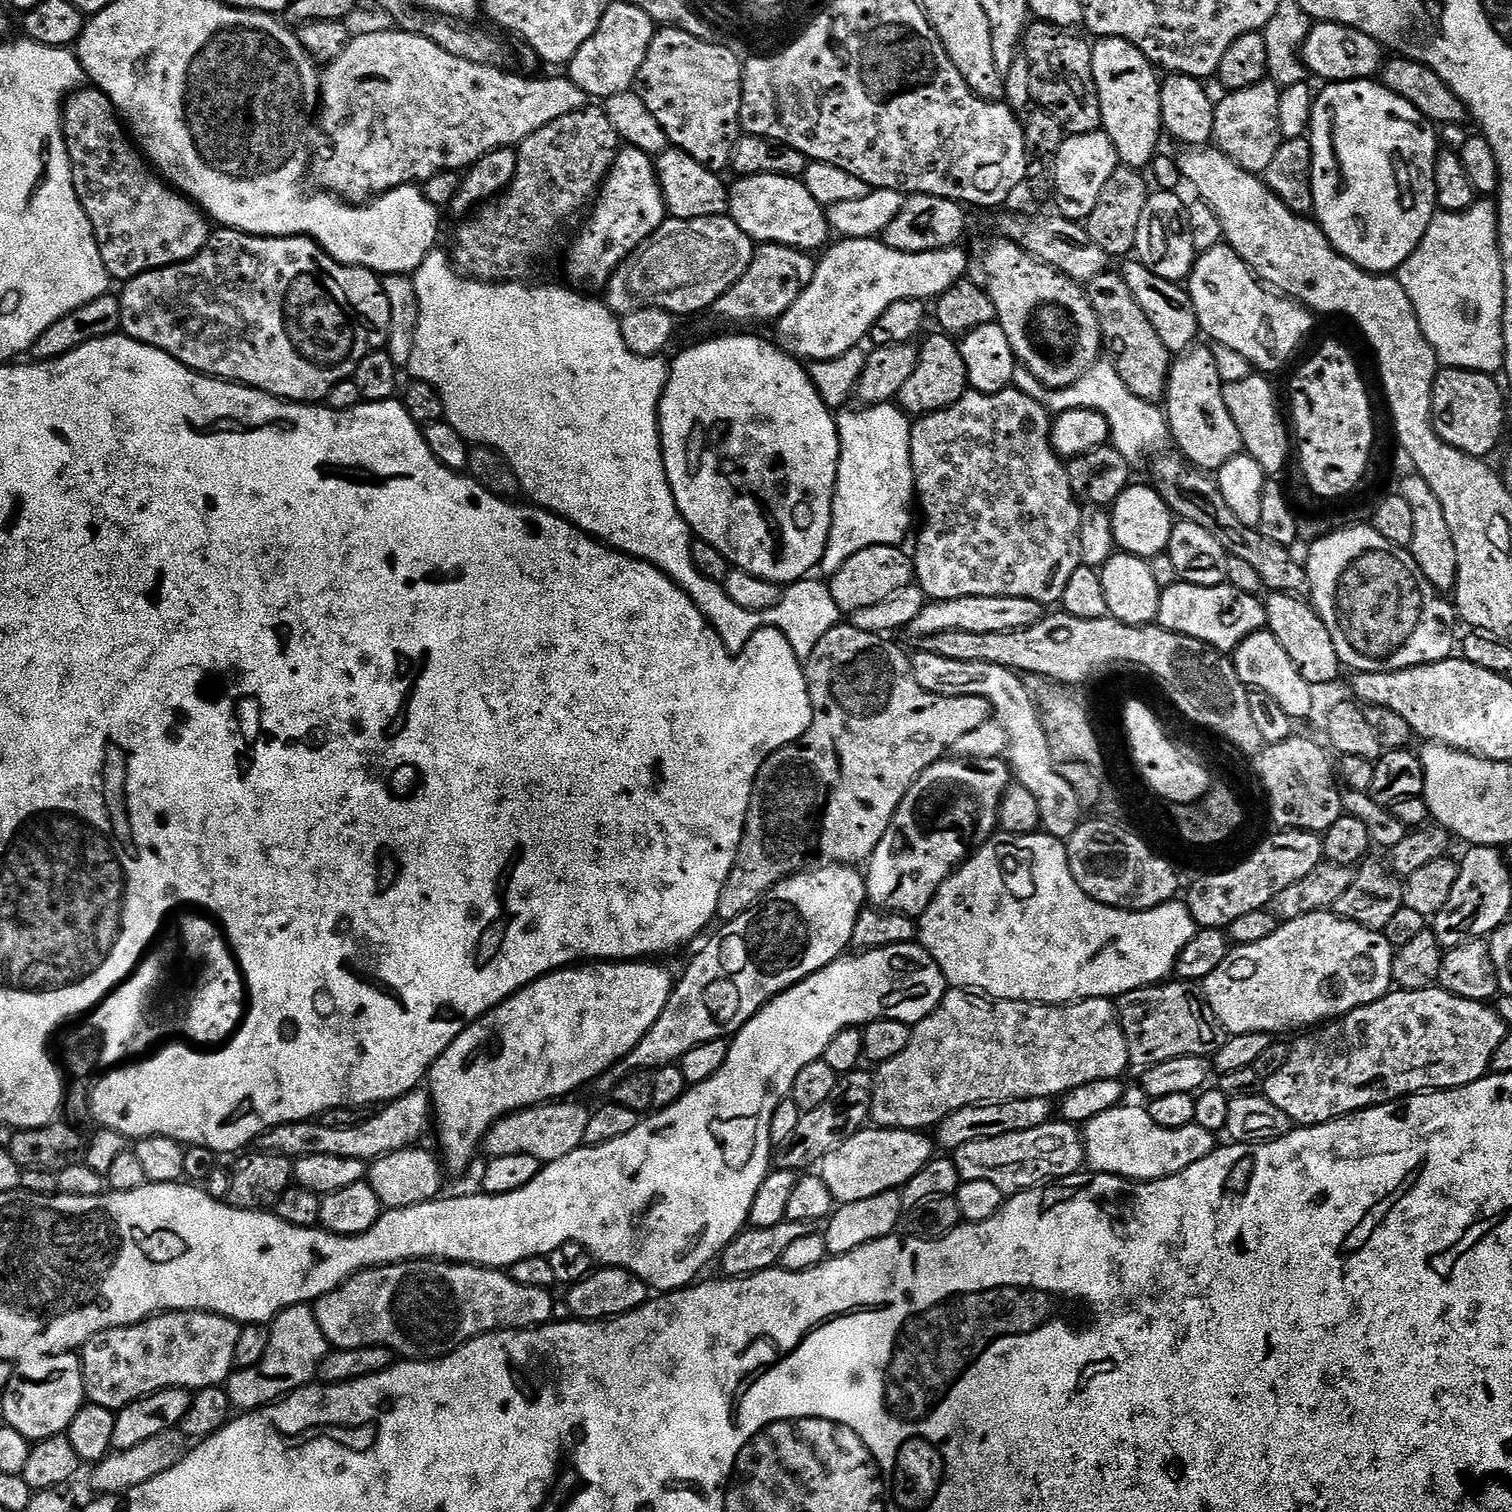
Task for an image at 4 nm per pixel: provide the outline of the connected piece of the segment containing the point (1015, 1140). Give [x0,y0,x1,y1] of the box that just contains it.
[954,1122,1086,1194]

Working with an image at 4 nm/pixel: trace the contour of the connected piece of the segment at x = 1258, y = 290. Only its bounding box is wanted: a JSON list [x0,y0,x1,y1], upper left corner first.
[1186,242,1313,374]

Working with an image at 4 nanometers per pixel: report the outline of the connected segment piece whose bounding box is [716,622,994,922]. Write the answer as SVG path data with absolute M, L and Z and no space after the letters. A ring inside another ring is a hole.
M841 622L826 634L826 638L822 638L822 642L818 642L818 646L814 646L814 654L810 654L810 658L804 664L804 677L808 683L808 693L812 703L812 724L802 739L797 740L795 744L788 744L785 748L779 748L760 767L760 773L756 776L756 784L752 787L752 801L744 823L744 837L740 843L730 878L722 890L722 898L718 902L716 915L721 921L738 919L746 910L759 904L779 880L803 872L817 862L860 866L871 860L878 842L882 842L902 798L906 798L913 782L931 764L937 764L940 760L945 759L952 752L954 742L958 742L958 738L970 734L970 730L978 730L978 726L993 719L992 703L981 696L939 696L937 692L922 690L922 686L918 686L918 678L914 678L912 673L910 656L907 656L898 645L887 644L884 640L887 639L883 635L875 632L863 632L855 628L851 622Z

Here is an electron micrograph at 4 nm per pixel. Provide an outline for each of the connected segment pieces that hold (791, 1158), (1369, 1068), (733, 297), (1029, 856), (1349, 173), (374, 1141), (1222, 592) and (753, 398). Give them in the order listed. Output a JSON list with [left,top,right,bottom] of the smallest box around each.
[[774,1070,874,1173],[1262,986,1509,1125],[714,244,817,324],[918,834,1198,1004],[1310,80,1438,274],[258,1090,434,1162],[1156,582,1268,654],[660,336,840,586]]

